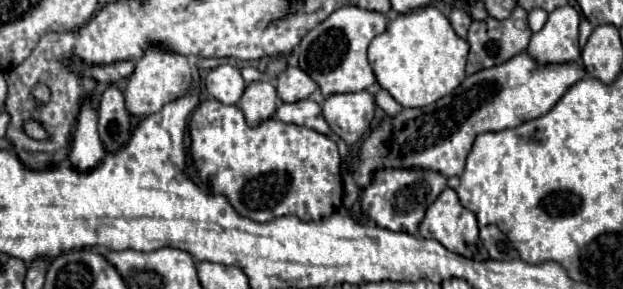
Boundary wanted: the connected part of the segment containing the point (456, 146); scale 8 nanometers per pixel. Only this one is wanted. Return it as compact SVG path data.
M526 51L496 67L478 71L466 77L456 91L424 109L402 109L400 115L378 125L362 143L360 165L356 173L342 171L344 177L344 207L352 207L374 171L382 167L422 167L440 171L442 175L462 175L466 157L474 139L480 133L518 127L526 121L546 115L556 101L586 75L580 63L536 63Z

